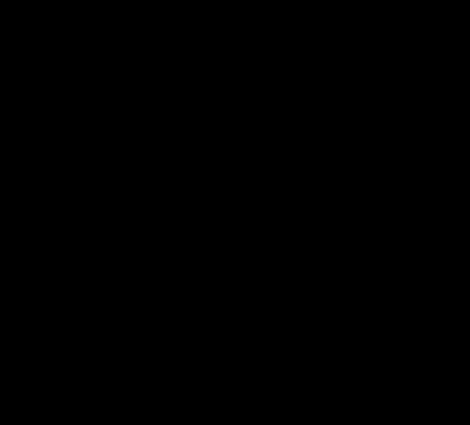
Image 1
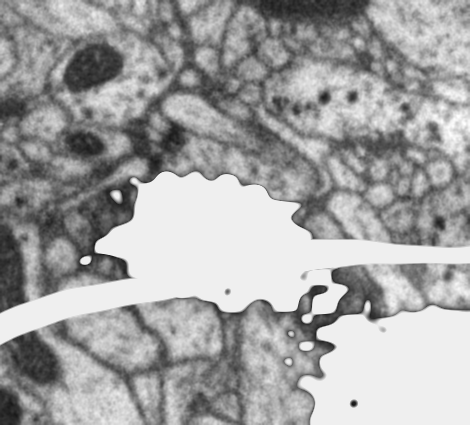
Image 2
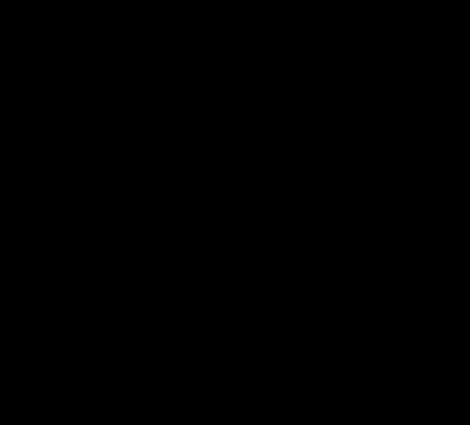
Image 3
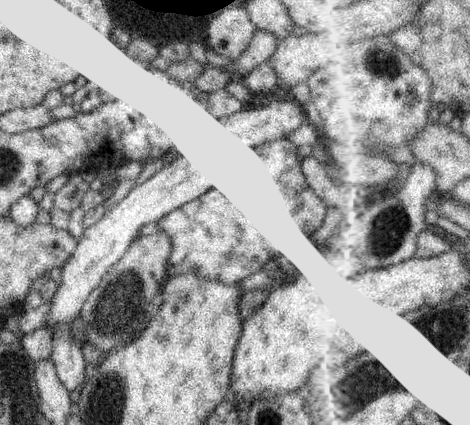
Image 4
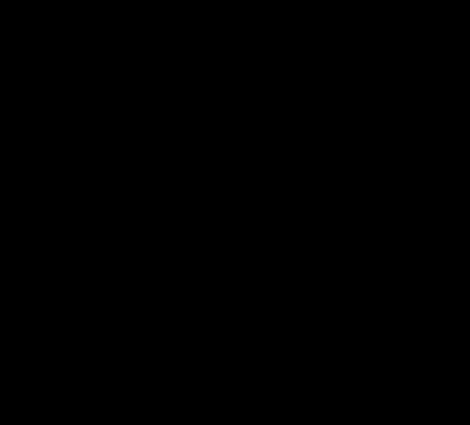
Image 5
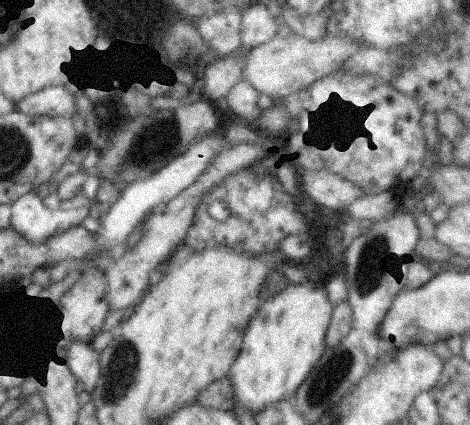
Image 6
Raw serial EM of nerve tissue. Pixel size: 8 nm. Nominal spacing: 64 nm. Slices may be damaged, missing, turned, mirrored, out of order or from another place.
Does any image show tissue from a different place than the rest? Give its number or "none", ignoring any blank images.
none

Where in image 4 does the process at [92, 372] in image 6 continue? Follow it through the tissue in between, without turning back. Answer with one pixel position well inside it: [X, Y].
[190, 177]

